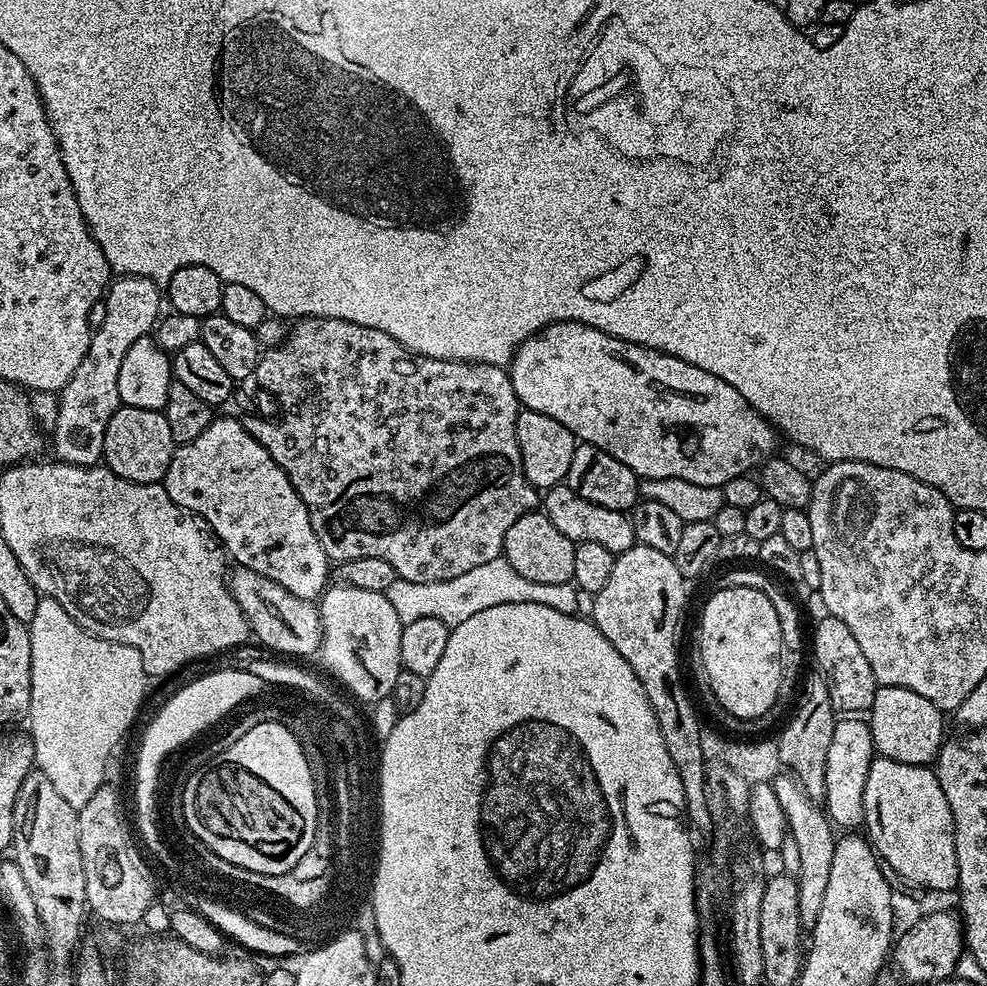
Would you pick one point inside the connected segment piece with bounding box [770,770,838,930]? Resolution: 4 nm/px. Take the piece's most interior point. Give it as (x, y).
(807, 822)

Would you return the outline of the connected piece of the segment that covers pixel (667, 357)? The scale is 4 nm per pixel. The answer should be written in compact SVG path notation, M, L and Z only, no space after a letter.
M558 322L549 324L540 332L533 332L526 342L516 347L516 353L513 354L510 365L510 375L516 399L527 411L547 414L549 418L554 418L554 422L562 422L562 426L566 426L566 430L570 430L577 441L598 446L598 450L606 450L606 454L614 454L618 462L626 462L626 466L630 466L630 470L634 470L634 474L641 480L682 478L688 484L720 490L726 482L730 482L730 478L745 475L749 469L759 469L760 465L775 453L772 451L775 450L776 439L778 439L776 429L769 424L765 416L760 416L758 410L754 410L754 406L746 402L746 398L742 398L742 394L738 394L738 390L734 390L734 386L730 386L730 382L722 382L722 378L714 378L714 374L706 370L698 370L698 366L690 366L690 362L682 362L682 358L674 358L670 354L641 344L619 340L594 326L586 326L578 322Z

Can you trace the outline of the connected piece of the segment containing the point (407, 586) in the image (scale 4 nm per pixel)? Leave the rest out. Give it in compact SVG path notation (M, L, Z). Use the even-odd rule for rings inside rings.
M503 555L482 566L474 566L474 570L466 570L466 574L458 574L458 578L446 578L442 582L415 584L397 578L390 583L386 595L390 606L394 606L394 614L398 614L401 625L418 618L438 618L443 624L455 626L466 622L466 618L474 618L474 614L479 614L482 610L490 610L490 606L506 606L518 602L550 606L550 610L558 610L558 614L574 616L580 612L575 583L530 582L530 578L518 574L518 570L514 570L514 566L510 566Z

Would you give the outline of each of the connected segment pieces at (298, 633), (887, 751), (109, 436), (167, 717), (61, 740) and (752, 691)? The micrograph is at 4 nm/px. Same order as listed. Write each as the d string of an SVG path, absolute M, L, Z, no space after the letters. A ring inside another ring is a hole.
M239 566L231 569L229 588L232 597L248 619L248 627L253 637L257 636L268 648L276 652L285 652L285 657L308 656L319 653L320 644L324 640L324 622L320 618L319 607L311 600L303 600L290 590L278 586L266 574L258 574L249 568Z
M880 686L874 694L874 702L867 717L868 729L872 731L872 747L877 753L894 762L931 765L946 739L944 733L945 713L930 698L914 694L914 690L902 686Z
M123 405L110 418L104 435L104 454L106 467L135 484L161 483L170 470L172 456L177 444L170 434L170 422L166 422L163 411L142 410L138 406Z
M219 670L209 676L200 676L197 680L189 682L185 688L180 688L160 709L156 717L148 724L144 737L140 740L140 752L135 753L134 760L140 764L165 764L169 763L168 755L179 744L195 738L199 732L207 730L211 724L216 724L220 719L229 715L226 710L226 700L232 698L232 670ZM230 690L230 692L228 692Z
M40 596L28 633L32 701L27 719L32 720L35 767L79 810L96 792L92 789L92 752L102 752L102 738L106 738L106 728L112 728L114 716L141 715L140 703L150 677L134 646L98 638L49 596Z
M720 586L717 589L700 612L700 664L704 667L709 690L729 712L727 715L734 720L753 720L758 718L758 714L766 714L766 710L776 708L776 700L781 699L780 652L784 648L782 626L778 614L774 614L774 606L770 606L770 598L766 598L766 594L757 588Z

